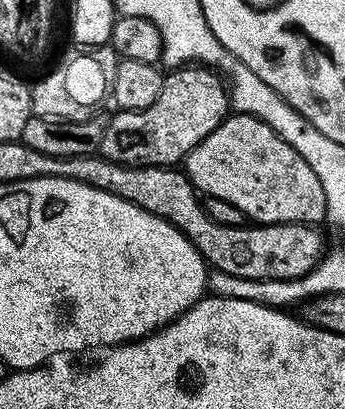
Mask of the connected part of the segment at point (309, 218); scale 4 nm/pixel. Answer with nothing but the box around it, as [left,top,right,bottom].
[183,114,327,225]

